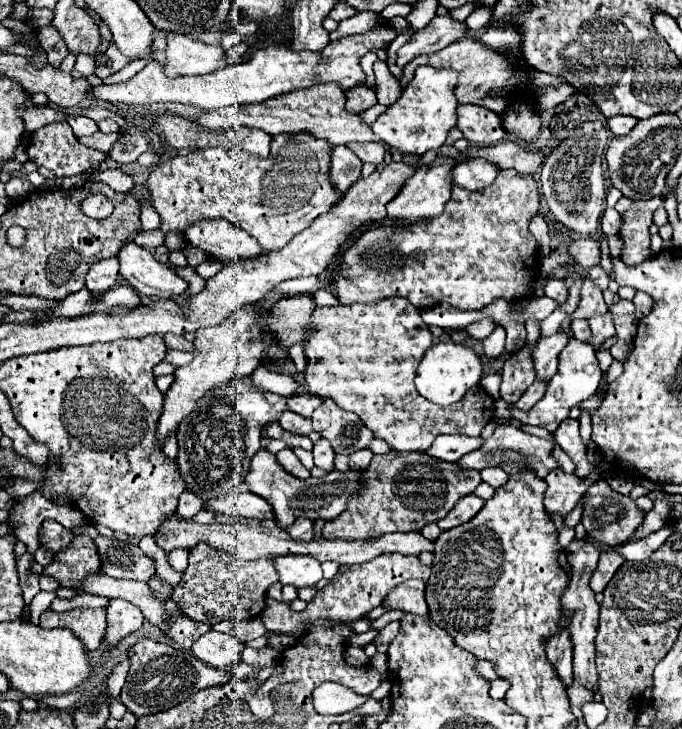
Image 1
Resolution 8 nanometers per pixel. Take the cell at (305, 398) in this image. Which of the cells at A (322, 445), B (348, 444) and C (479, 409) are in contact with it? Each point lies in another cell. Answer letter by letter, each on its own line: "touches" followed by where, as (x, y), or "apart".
A: apart
B: touches (316, 408)
C: touches (315, 394)

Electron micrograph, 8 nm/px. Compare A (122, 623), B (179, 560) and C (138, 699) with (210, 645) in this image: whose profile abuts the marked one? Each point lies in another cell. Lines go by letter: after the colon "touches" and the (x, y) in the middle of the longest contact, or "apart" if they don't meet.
A: apart
B: apart
C: touches (198, 658)

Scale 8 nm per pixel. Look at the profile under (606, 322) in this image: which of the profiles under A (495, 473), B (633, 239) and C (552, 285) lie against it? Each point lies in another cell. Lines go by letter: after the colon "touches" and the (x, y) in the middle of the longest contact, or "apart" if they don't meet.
A: apart
B: apart
C: apart

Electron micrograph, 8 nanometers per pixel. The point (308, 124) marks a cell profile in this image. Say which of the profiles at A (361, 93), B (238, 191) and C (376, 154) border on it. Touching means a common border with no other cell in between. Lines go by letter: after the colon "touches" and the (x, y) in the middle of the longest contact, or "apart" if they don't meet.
A: touches (347, 106)
B: touches (306, 133)
C: touches (362, 142)

